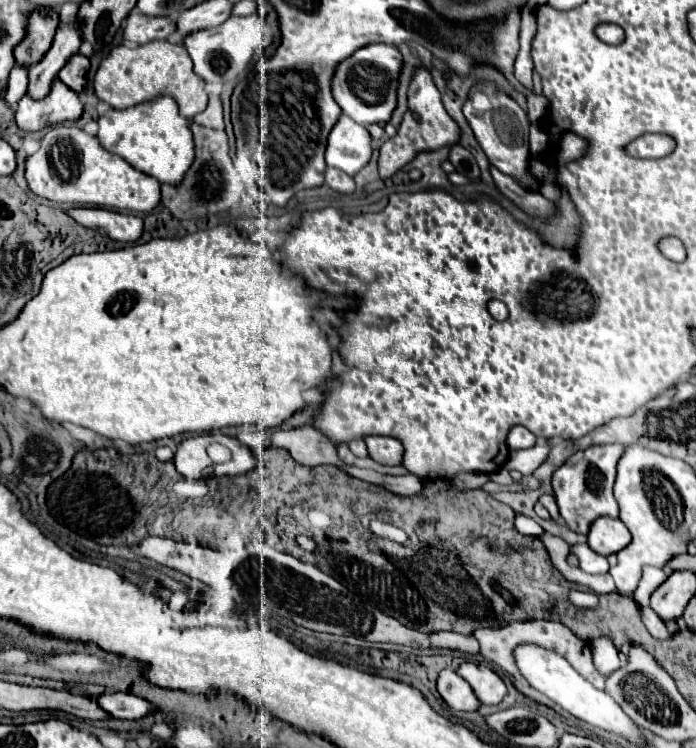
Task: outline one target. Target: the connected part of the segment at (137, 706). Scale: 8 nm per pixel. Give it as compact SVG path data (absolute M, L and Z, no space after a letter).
M106 692L102 696L96 696L96 702L114 718L124 718L124 720L140 720L156 712L154 704L128 692Z

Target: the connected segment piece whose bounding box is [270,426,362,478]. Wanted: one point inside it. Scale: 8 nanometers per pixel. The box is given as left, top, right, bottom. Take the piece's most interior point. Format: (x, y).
(307, 446)

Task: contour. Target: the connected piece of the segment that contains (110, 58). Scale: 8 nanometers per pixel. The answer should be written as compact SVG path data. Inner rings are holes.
M168 40L148 42L144 46L116 46L100 64L94 90L100 100L108 102L112 108L128 108L144 100L152 100L158 94L170 94L180 106L180 114L186 118L196 116L208 106L208 94L204 90L206 82L200 82L192 70L192 60L182 44Z

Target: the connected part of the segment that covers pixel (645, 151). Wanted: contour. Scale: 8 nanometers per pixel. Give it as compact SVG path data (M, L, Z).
M644 134L626 146L626 154L632 158L662 158L674 148L674 138L668 138L666 134Z

